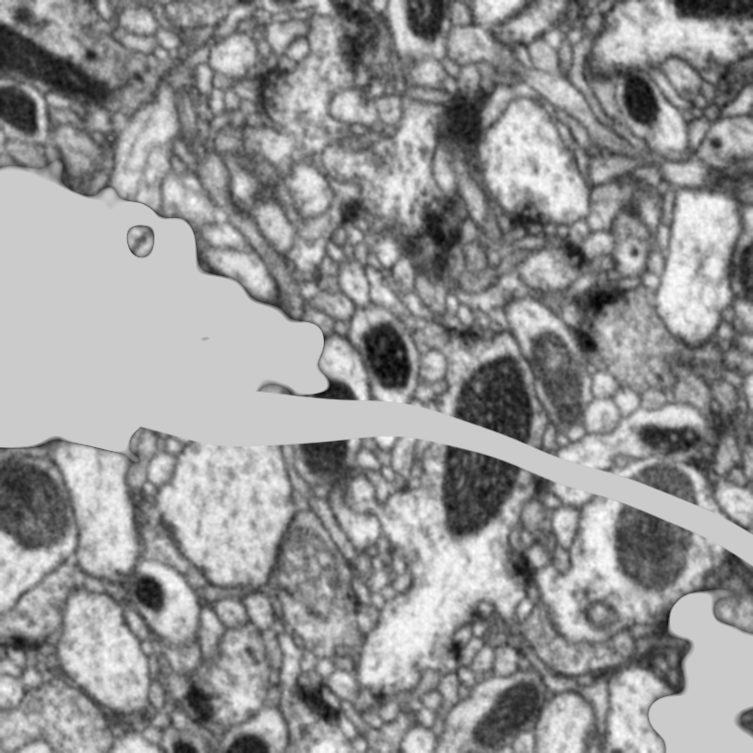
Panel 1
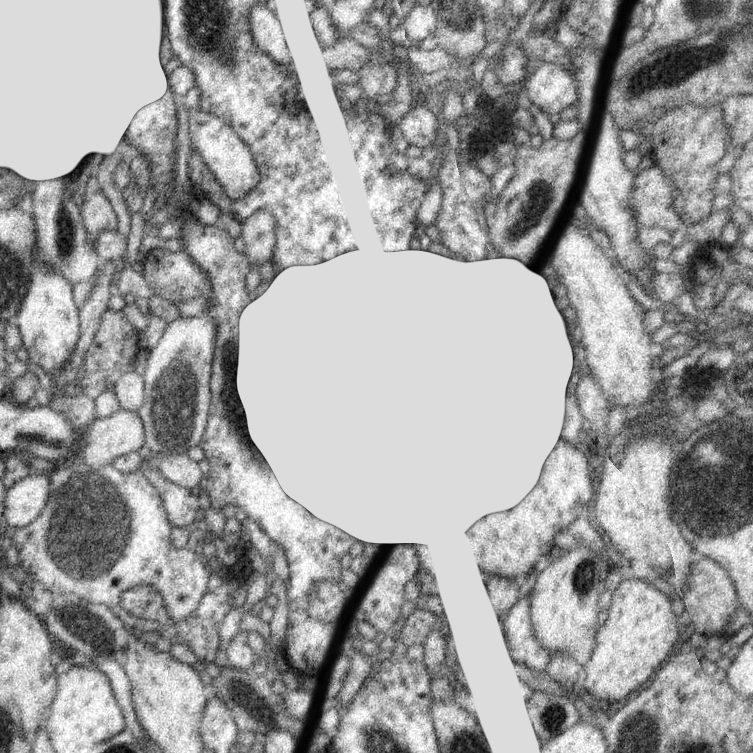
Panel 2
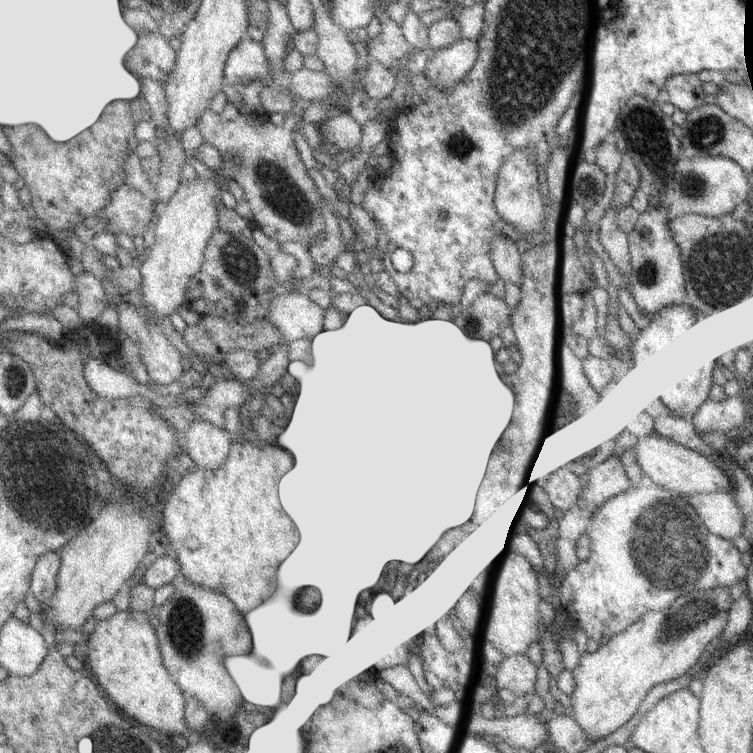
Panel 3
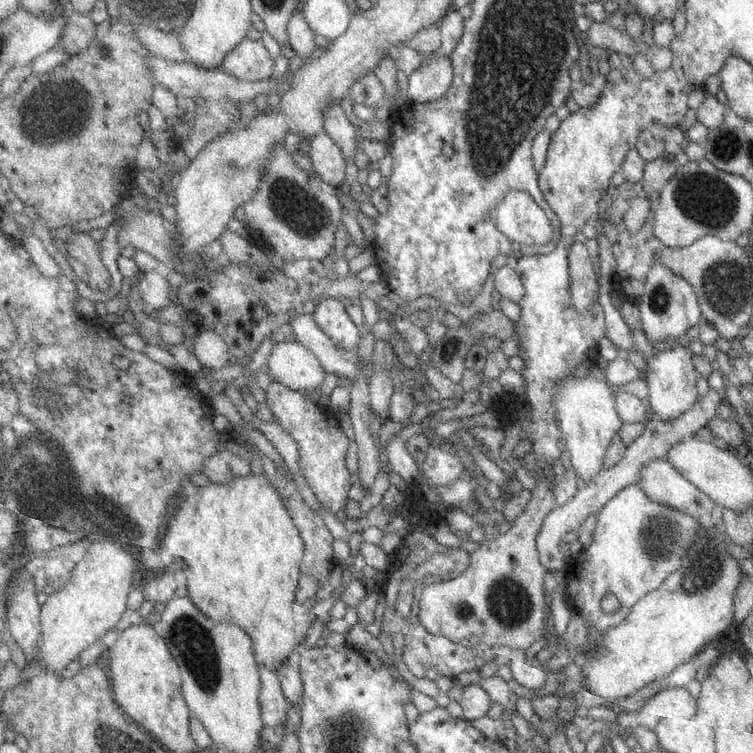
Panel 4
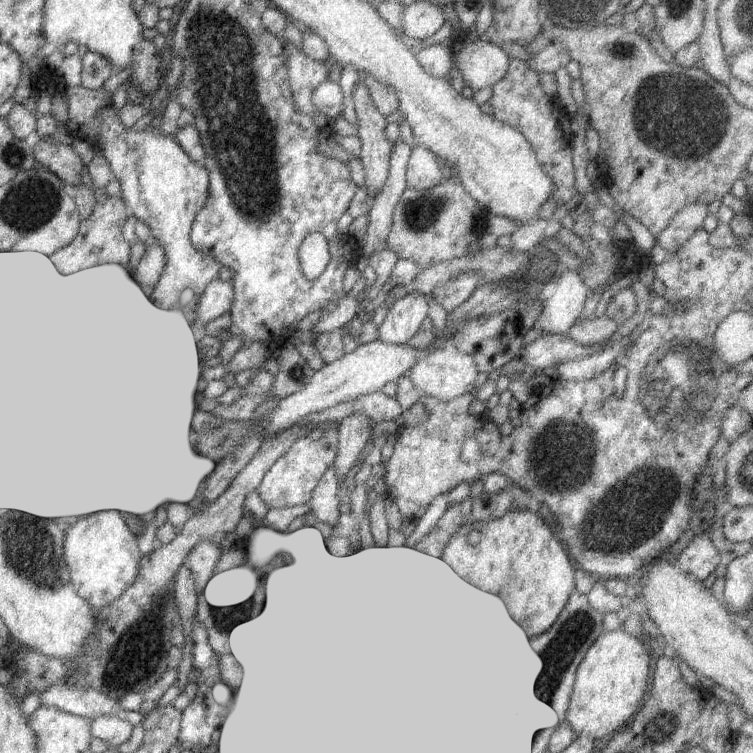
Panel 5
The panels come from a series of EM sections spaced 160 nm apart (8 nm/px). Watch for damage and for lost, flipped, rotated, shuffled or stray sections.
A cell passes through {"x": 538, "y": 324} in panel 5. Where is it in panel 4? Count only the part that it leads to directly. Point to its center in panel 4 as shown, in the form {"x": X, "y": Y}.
{"x": 155, "y": 291}

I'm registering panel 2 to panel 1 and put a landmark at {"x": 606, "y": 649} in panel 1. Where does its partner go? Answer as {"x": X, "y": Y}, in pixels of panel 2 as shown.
{"x": 141, "y": 630}

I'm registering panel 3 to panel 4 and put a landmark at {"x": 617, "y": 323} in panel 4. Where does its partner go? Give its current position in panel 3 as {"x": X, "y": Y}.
{"x": 607, "y": 312}

